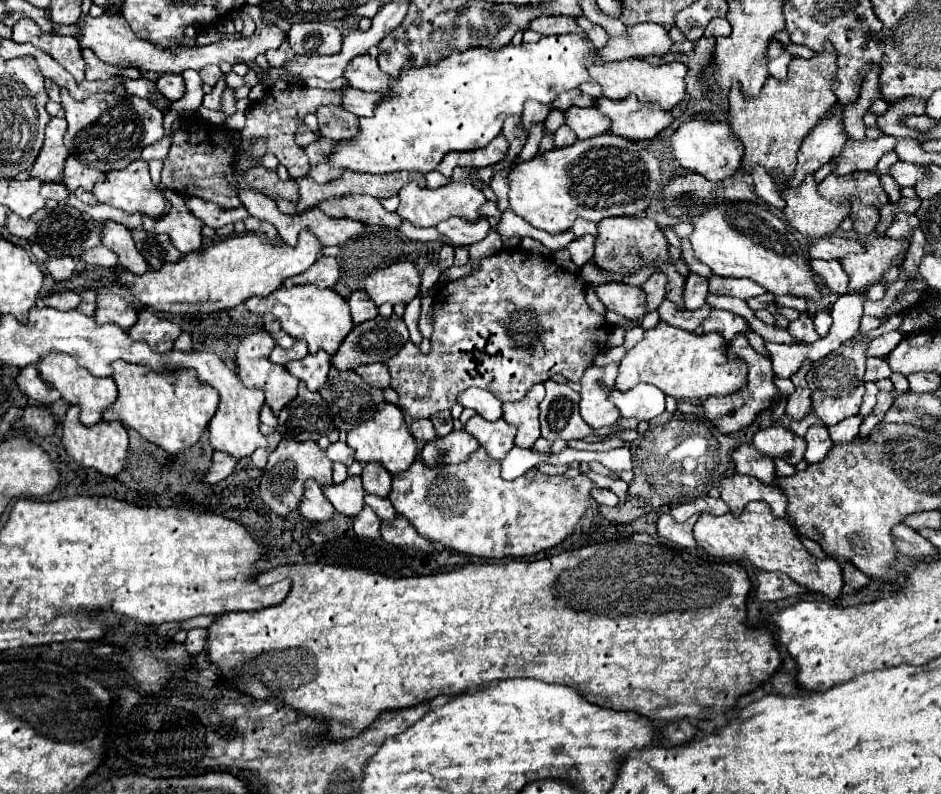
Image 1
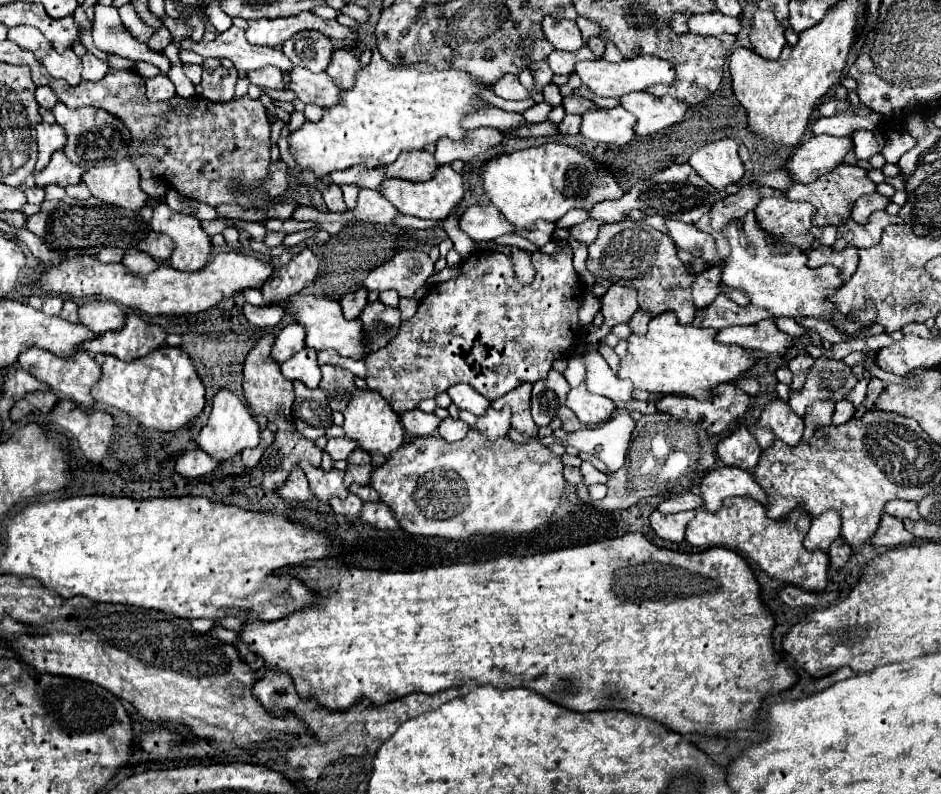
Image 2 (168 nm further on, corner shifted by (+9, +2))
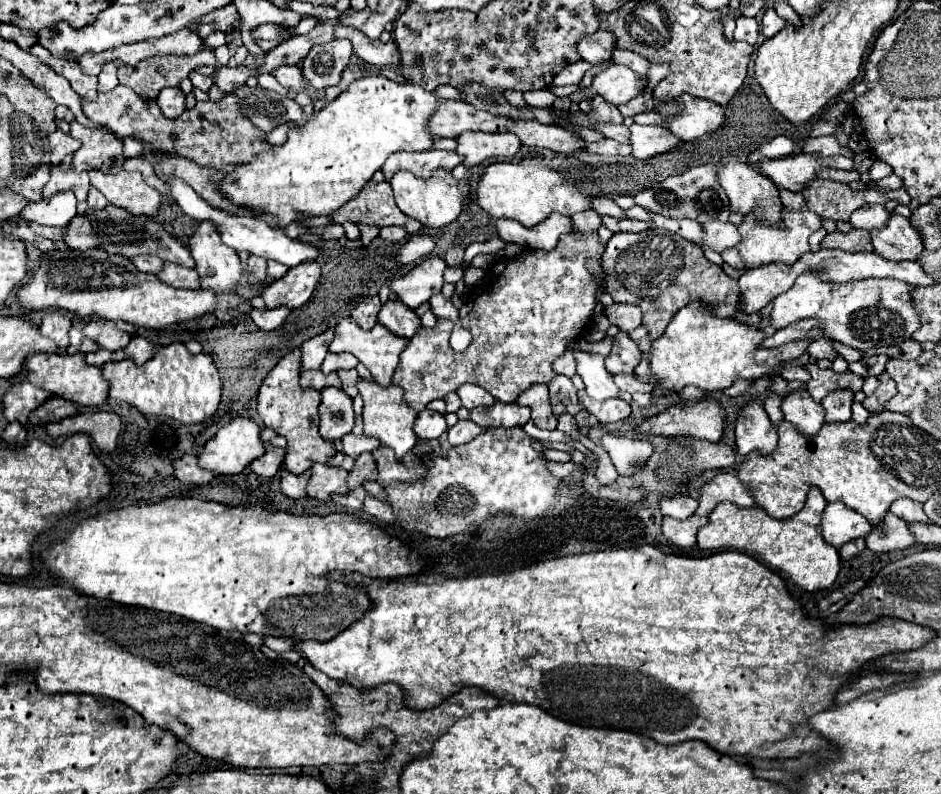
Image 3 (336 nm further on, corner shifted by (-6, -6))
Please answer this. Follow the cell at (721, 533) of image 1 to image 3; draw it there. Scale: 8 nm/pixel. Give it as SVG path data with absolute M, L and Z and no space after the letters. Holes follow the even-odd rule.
M809 489L809 499L805 507L791 519L773 519L761 507L741 509L733 503L719 503L709 515L709 523L699 529L697 545L707 551L735 549L757 557L767 567L785 573L797 587L805 591L829 589L841 569L839 553L835 547L827 545L821 535L821 515L825 511L825 497L819 489Z

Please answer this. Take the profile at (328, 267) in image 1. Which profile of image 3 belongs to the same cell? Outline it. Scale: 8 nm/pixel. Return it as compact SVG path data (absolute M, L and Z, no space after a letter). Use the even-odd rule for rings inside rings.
M309 261L309 263L301 263L293 269L289 269L285 273L285 277L275 279L265 291L263 291L263 299L265 305L269 309L275 307L301 307L313 293L317 281L321 275L321 263L319 261Z

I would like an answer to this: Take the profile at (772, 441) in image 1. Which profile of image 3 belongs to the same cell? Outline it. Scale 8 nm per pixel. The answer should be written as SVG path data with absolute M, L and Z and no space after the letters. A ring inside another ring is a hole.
M805 389L789 393L781 403L781 411L785 421L793 423L795 429L805 437L815 437L825 421L821 403L815 403Z

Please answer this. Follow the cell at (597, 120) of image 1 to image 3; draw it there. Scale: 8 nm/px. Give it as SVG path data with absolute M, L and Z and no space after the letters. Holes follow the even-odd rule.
M633 123L629 127L629 131L631 131L631 137L629 137L631 155L637 159L647 159L647 157L671 151L673 147L677 147L681 143L675 135L671 135L669 129L657 127L657 125Z

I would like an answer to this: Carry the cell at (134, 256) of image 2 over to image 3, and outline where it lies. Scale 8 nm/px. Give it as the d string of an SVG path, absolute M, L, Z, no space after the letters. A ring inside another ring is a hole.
M165 261L163 269L157 273L157 279L171 285L171 287L183 287L183 289L197 289L199 287L199 275L195 269L185 269L177 263Z

